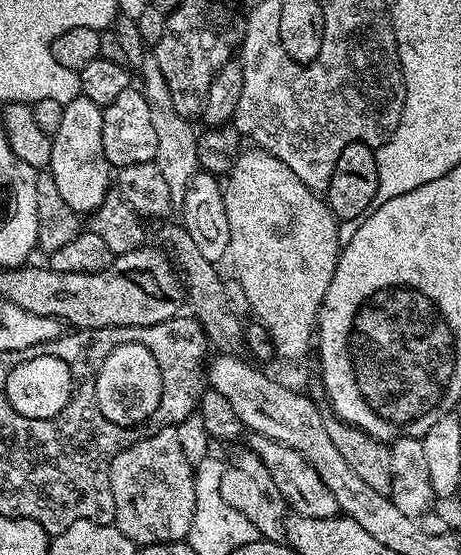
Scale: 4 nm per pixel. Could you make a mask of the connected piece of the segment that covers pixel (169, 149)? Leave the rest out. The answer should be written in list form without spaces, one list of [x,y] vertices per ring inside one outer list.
[[[146,52],[142,56],[138,62],[138,70],[142,73],[140,89],[148,100],[148,112],[152,116],[152,125],[156,132],[156,156],[153,161],[160,168],[160,173],[168,184],[171,203],[180,204],[184,200],[188,184],[200,170],[196,156],[198,134],[190,127],[193,126],[191,119],[180,116],[180,112],[176,112],[175,106],[172,105],[172,92],[168,92],[164,72],[160,72],[160,64],[156,64],[154,53]]]

